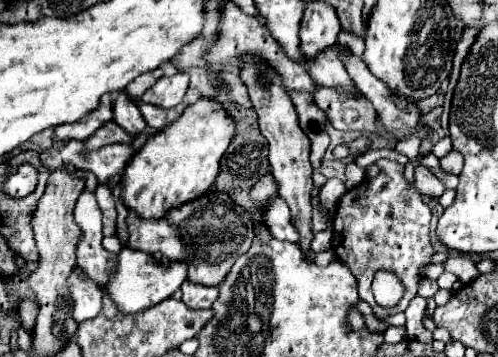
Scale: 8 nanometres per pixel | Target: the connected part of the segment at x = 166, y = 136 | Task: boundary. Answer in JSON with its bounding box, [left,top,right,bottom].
[122,97,234,217]

